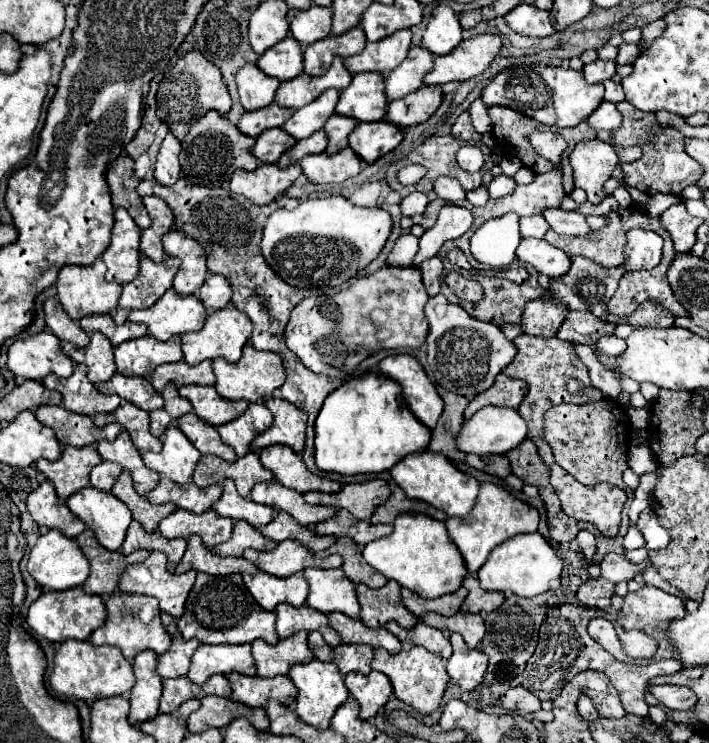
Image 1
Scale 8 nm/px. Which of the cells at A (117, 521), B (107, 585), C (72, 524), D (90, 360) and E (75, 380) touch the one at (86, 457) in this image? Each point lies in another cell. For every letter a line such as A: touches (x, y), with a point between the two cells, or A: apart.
A: touches (77, 491)
B: apart
C: touches (54, 490)
D: apart
E: apart

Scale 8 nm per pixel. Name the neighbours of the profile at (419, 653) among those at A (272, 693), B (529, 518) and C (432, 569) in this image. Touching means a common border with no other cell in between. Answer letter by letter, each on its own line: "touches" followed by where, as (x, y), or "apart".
A: apart
B: apart
C: apart

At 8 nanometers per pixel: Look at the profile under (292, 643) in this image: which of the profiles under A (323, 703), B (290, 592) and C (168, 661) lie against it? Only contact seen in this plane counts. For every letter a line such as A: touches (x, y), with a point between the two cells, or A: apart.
A: touches (299, 664)
B: apart
C: apart

